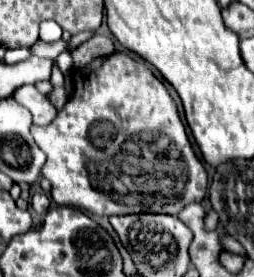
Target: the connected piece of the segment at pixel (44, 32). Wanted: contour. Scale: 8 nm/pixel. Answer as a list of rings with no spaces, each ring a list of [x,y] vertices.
[[[49,20],[49,22],[43,22],[41,28],[39,28],[39,38],[45,40],[45,42],[57,42],[61,38],[61,28],[57,22]]]

